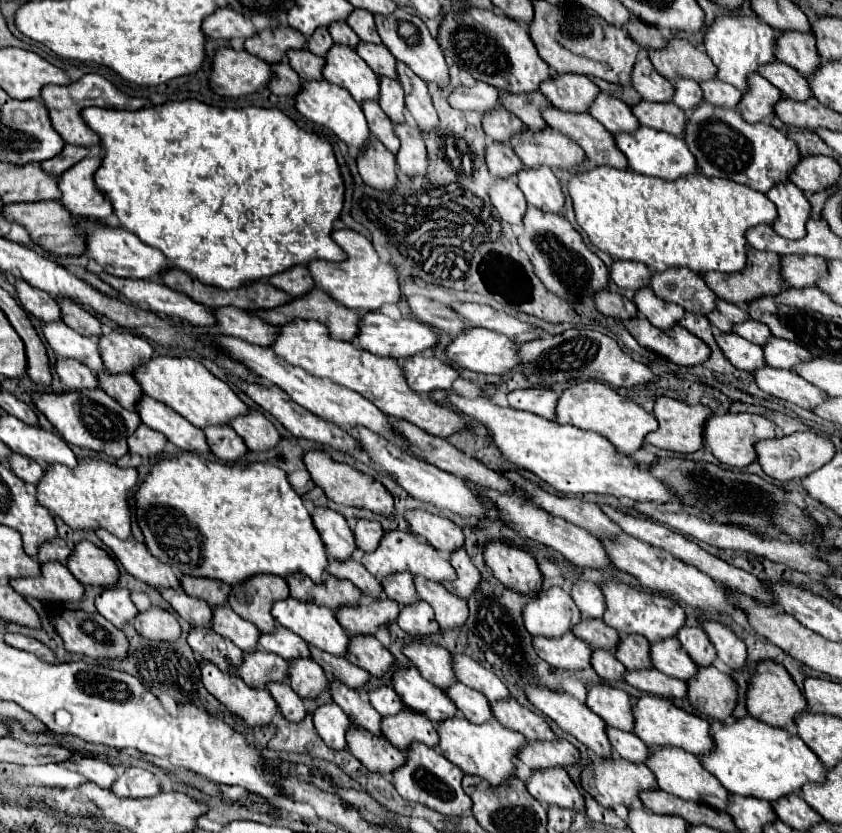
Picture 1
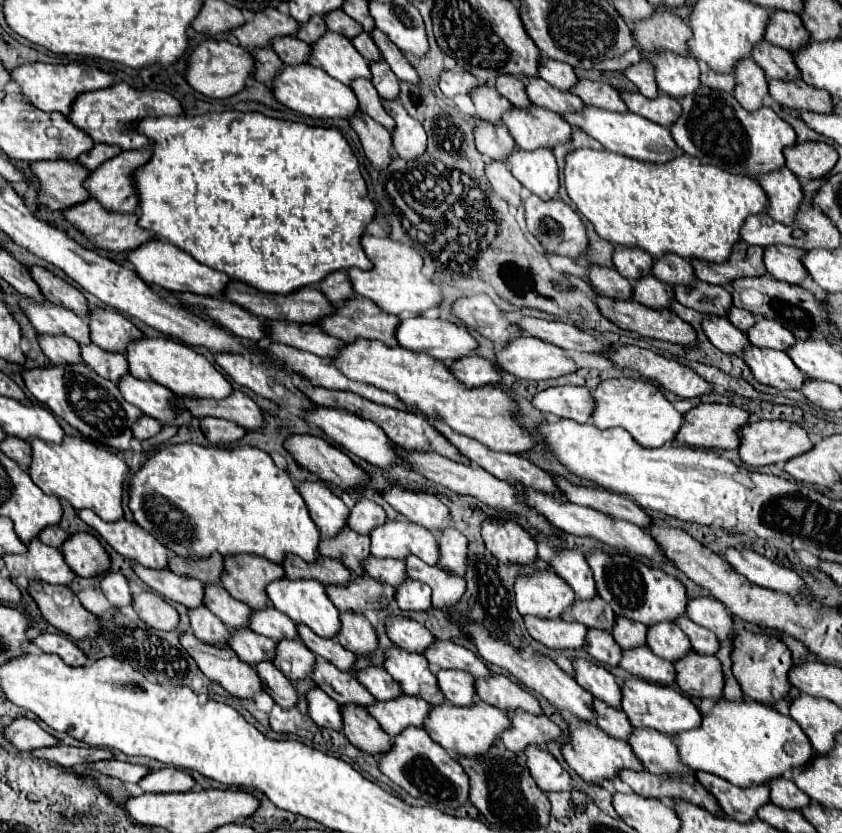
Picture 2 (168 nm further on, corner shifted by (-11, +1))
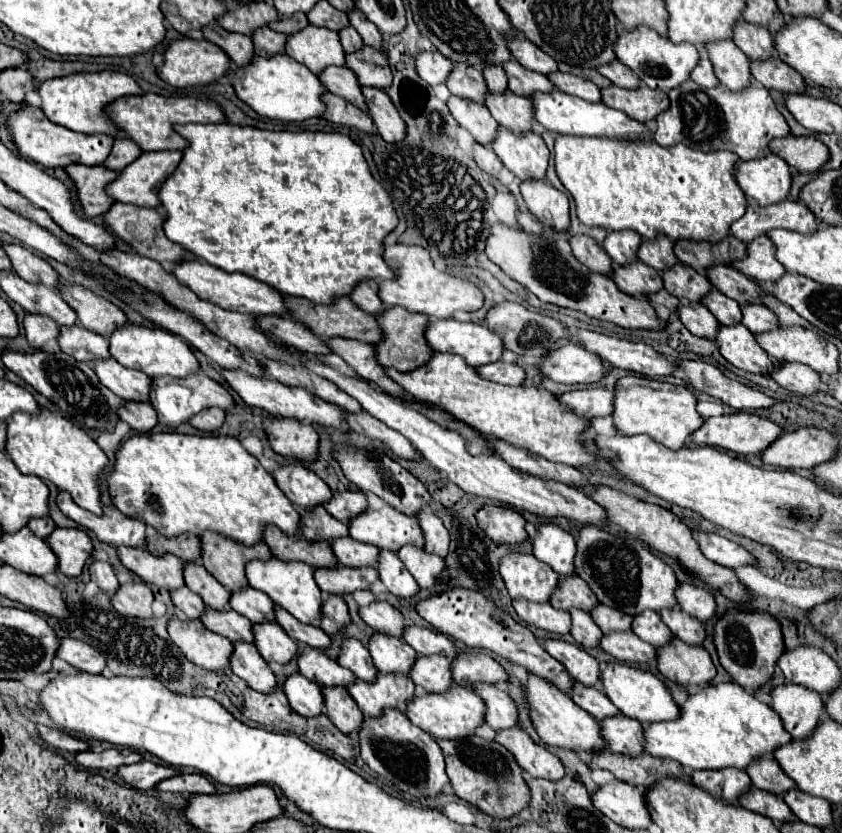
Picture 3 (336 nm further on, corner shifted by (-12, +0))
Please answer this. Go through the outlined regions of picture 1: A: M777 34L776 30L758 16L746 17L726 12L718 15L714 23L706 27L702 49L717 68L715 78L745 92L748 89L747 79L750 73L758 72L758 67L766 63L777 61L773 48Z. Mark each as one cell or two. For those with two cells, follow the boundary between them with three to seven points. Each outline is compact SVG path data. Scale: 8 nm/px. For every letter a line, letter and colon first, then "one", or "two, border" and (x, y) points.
A: one

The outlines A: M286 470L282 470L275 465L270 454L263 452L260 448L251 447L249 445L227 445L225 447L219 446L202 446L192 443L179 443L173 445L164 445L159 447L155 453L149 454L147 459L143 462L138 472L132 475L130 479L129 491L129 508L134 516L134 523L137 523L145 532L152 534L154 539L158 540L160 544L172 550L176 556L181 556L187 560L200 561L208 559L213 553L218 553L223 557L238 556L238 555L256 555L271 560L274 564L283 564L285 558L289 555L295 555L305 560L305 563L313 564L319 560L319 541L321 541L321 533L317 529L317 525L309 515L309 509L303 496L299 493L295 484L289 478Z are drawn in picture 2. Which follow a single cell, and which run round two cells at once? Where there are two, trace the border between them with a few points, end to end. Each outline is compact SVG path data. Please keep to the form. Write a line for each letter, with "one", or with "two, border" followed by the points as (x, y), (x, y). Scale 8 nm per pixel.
A: one

